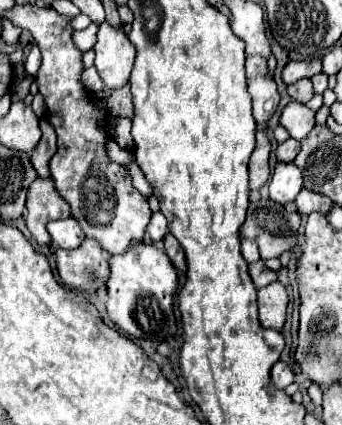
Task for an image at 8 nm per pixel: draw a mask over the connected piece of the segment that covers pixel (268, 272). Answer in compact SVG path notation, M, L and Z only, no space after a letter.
M262 259L256 261L256 263L250 263L250 277L252 277L252 281L258 289L262 289L264 285L276 281L276 273L272 269L268 269Z

